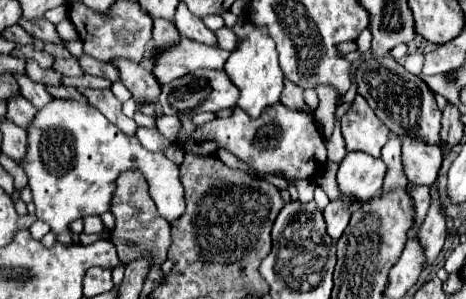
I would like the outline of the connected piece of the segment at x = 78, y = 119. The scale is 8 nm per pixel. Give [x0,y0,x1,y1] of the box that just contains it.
[21,99,185,243]

